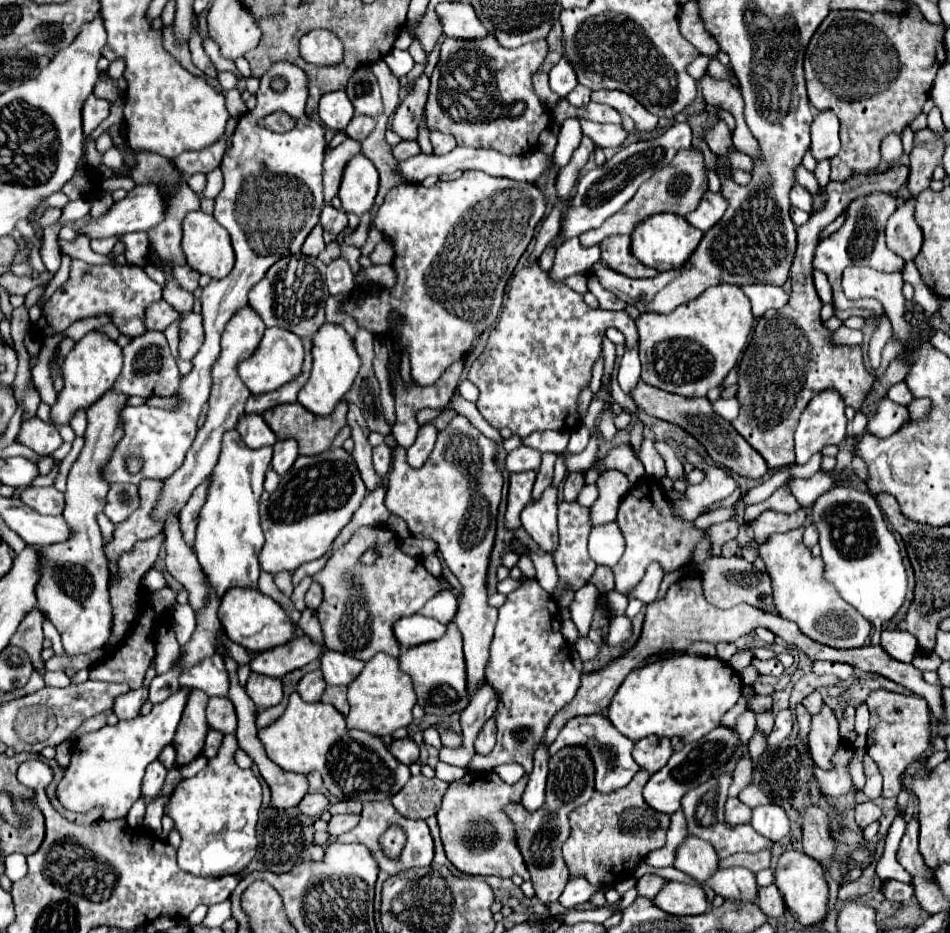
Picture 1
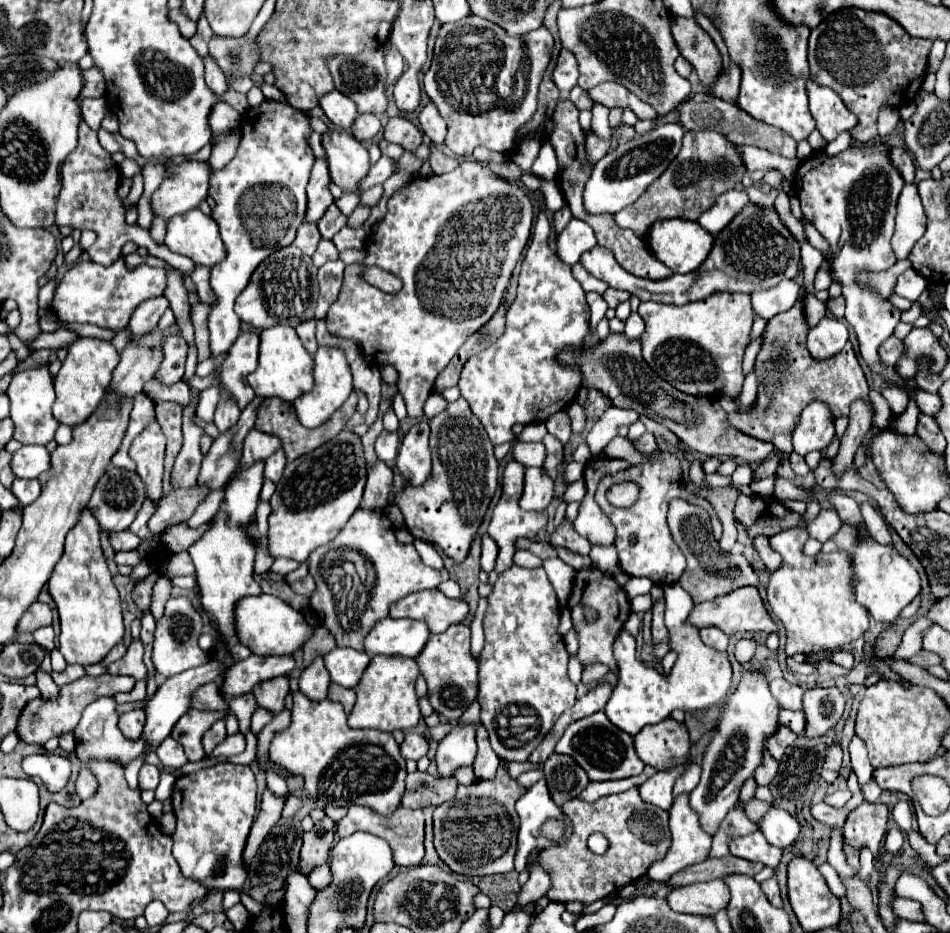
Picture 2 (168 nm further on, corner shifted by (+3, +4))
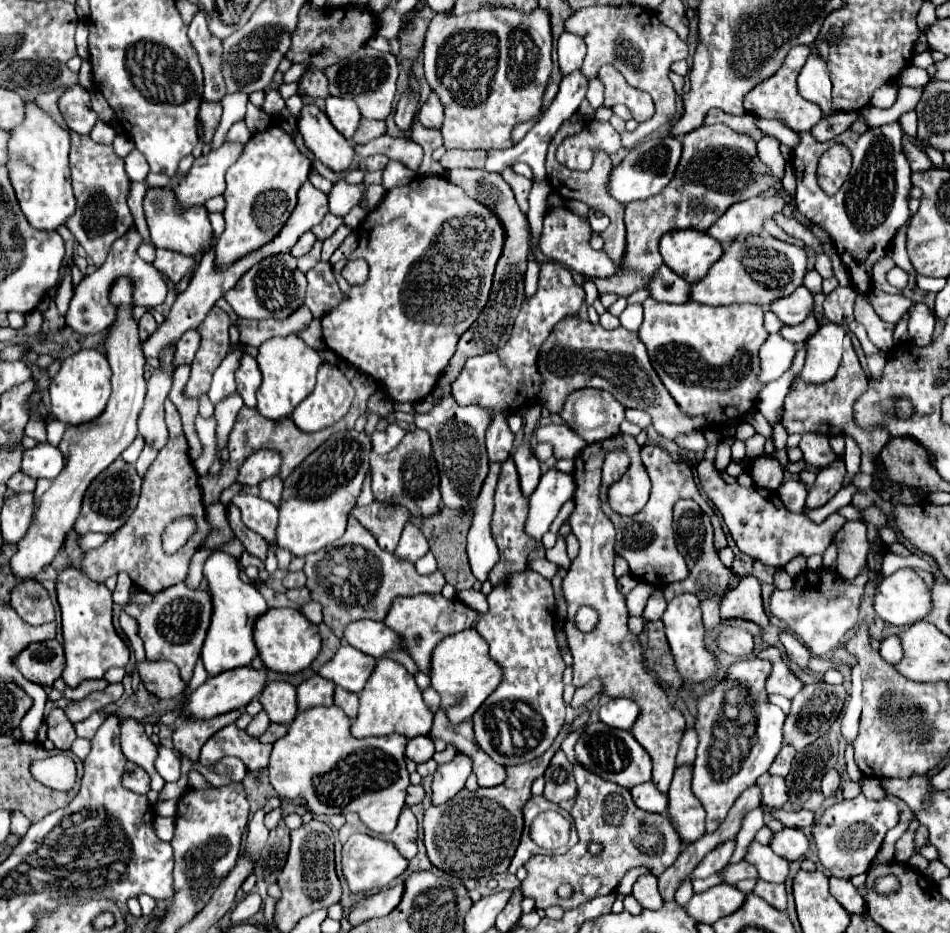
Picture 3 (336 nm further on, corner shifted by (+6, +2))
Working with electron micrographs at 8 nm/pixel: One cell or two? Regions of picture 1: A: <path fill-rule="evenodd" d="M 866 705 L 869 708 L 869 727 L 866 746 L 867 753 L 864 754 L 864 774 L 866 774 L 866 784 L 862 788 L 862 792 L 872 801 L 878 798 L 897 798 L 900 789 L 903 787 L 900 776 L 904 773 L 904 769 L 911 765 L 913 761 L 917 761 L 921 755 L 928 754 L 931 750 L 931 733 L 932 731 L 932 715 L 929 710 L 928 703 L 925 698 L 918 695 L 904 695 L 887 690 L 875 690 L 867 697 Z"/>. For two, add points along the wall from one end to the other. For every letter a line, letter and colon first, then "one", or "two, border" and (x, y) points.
A: two, border (867, 752), (882, 777), (881, 795)

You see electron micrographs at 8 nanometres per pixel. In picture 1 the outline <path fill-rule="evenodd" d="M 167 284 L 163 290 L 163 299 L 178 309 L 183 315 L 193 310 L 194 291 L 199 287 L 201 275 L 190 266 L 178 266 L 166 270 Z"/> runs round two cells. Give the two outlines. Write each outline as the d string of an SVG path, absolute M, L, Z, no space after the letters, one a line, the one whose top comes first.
M178 266L173 269L173 278L176 284L184 290L194 293L194 291L199 287L199 278L201 275L196 273L190 266Z
M166 270L165 278L167 284L165 285L166 288L163 290L163 299L166 300L168 304L178 309L178 312L183 313L183 315L190 313L190 311L193 310L192 306L195 298L193 293L180 288L178 284L176 284L172 270Z

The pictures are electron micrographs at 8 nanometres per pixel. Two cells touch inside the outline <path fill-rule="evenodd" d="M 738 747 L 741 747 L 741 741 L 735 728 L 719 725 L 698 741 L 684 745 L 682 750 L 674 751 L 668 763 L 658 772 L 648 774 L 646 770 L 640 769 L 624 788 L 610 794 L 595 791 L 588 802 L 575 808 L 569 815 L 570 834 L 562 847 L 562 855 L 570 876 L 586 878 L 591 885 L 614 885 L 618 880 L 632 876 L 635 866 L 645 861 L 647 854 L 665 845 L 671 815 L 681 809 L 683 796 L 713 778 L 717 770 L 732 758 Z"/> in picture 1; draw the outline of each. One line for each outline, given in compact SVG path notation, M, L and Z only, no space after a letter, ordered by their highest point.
M719 725L696 742L684 745L682 750L673 752L668 763L661 770L651 774L643 789L643 797L648 806L666 815L675 814L681 809L681 800L694 787L708 782L713 775L732 758L734 750L741 747L735 728Z
M640 769L624 788L619 788L610 794L595 791L588 802L571 812L569 815L570 834L562 847L562 855L571 877L586 878L591 885L614 885L618 880L632 876L635 866L645 861L647 854L665 845L671 815L657 812L644 800L643 789L650 775L646 770Z

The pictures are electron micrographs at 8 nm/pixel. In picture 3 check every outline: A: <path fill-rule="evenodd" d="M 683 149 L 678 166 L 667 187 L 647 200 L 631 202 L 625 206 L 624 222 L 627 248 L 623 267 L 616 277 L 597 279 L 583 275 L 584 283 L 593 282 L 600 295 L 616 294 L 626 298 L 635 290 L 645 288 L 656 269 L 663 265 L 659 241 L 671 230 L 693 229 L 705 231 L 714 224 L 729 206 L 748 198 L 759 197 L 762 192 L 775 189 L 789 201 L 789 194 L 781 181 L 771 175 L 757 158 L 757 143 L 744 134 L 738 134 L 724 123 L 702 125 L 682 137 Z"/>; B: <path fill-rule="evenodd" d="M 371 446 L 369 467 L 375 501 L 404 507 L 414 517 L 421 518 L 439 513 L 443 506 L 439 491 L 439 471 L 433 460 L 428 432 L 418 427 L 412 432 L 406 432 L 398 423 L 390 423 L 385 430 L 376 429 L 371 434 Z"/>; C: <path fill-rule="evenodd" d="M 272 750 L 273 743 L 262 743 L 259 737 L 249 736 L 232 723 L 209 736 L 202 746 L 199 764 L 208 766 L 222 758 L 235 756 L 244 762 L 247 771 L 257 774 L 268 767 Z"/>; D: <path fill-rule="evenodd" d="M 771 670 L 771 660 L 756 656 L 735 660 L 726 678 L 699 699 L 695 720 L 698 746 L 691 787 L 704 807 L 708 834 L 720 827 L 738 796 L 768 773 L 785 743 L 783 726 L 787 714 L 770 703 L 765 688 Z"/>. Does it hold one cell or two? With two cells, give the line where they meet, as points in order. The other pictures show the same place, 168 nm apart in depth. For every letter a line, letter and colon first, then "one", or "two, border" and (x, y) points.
A: one
B: two, border (407, 432), (397, 445), (385, 454), (372, 451)
C: one
D: one

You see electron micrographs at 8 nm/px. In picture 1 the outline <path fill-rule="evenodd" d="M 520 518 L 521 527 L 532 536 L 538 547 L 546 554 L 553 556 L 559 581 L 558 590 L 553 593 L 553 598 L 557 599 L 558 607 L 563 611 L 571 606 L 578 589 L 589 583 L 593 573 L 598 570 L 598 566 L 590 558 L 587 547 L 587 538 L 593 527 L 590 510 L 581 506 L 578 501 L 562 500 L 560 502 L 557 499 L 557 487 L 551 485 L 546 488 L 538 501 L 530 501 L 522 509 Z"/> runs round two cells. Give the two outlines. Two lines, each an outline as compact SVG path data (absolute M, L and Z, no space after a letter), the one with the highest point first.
M557 487L546 488L536 502L530 501L520 514L521 527L546 554L554 556L559 545L557 528Z
M567 500L558 501L557 503L557 528L559 535L559 545L555 549L553 556L556 571L558 573L558 590L553 593L553 598L557 599L558 607L561 610L571 606L574 595L578 589L592 580L593 573L597 572L598 566L590 558L587 547L587 538L593 527L590 510L581 506L578 501L568 502Z

